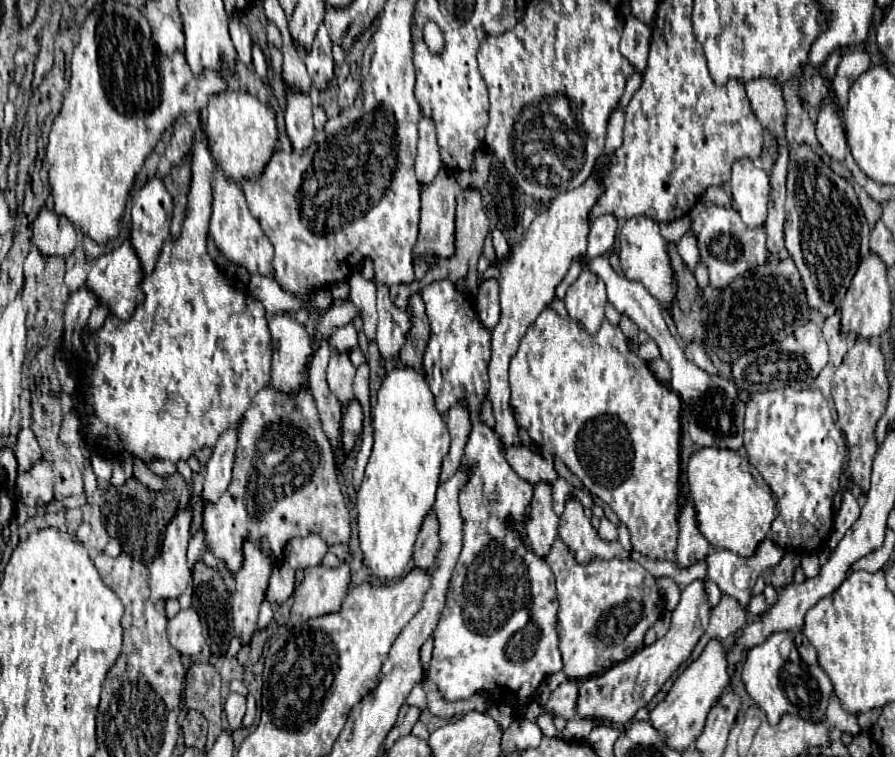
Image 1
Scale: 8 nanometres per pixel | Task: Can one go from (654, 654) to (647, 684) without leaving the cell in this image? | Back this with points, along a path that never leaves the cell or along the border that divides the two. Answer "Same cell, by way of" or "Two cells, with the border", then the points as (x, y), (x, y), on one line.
Same cell, by way of (653, 669)

